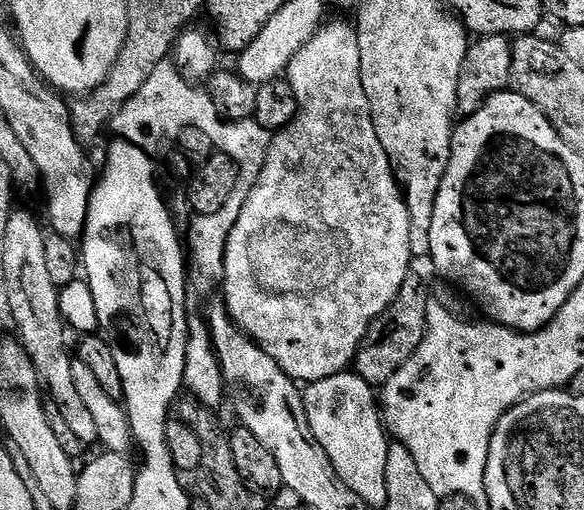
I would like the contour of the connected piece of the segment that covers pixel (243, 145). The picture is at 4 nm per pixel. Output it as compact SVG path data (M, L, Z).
M171 59L161 61L156 66L147 83L118 110L111 119L111 129L117 137L128 141L147 152L154 152L158 142L176 140L184 127L199 128L213 142L217 153L228 156L238 168L236 188L232 188L232 196L220 209L211 214L194 214L190 222L190 242L188 238L188 294L191 299L206 298L215 293L216 279L224 268L224 252L228 248L228 236L240 220L240 208L244 208L244 200L252 192L260 172L267 160L270 147L271 131L260 127L251 118L242 121L225 119L212 103L209 91L196 88L182 77L177 63Z

